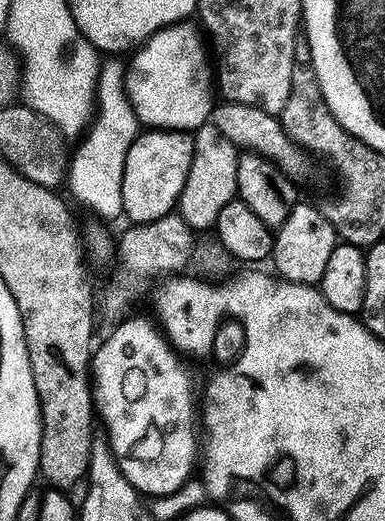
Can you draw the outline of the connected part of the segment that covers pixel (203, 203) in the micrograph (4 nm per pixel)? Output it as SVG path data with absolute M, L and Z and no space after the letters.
M213 122L201 124L193 133L193 138L192 166L188 170L188 179L184 182L184 190L180 190L176 211L180 218L184 218L184 222L188 222L190 228L210 230L213 229L220 210L224 210L224 206L228 206L228 202L237 197L236 166L240 149L228 142L228 138L224 138L224 134L216 130Z

